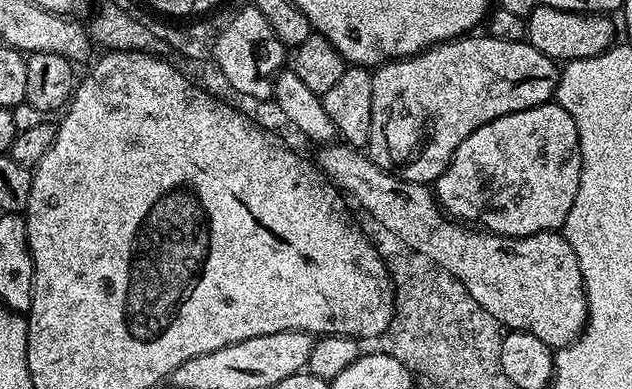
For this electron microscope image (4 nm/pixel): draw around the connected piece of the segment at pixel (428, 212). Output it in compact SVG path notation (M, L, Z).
M332 141L319 148L318 166L341 192L353 195L364 215L374 217L390 233L394 233L410 249L422 253L422 257L430 257L434 265L446 269L465 287L490 313L500 322L501 328L508 331L529 331L538 341L548 347L559 349L573 343L585 323L588 322L588 293L582 277L582 269L578 265L578 257L563 234L555 231L543 231L533 235L494 235L491 231L465 226L463 222L449 217L440 206L431 186L414 181L400 179L389 171L382 170L372 162L363 150L348 146L343 141Z

